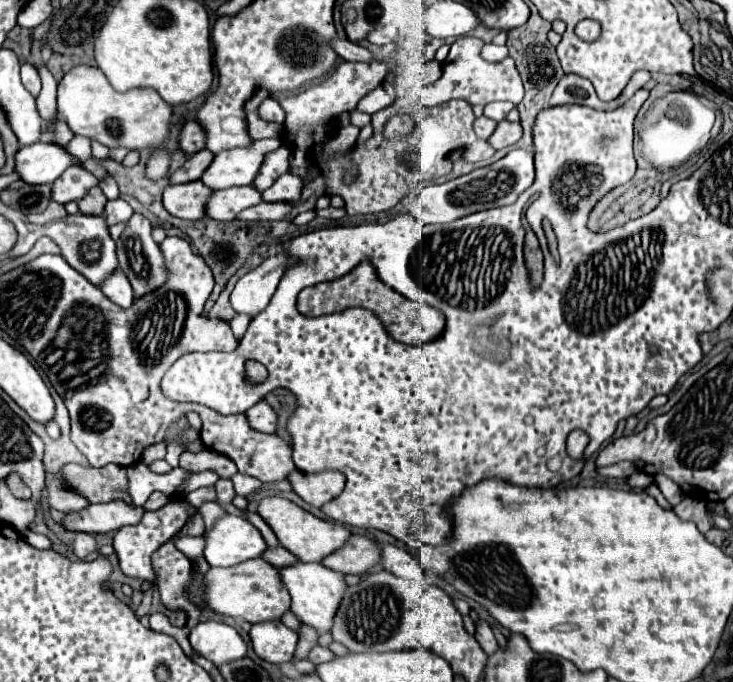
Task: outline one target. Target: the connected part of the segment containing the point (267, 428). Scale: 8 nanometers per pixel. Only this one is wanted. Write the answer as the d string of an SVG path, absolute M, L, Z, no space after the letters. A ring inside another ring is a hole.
M261 400L257 402L255 406L251 406L247 412L245 412L245 418L249 422L249 426L257 432L265 432L265 434L271 434L275 432L275 422L277 422L277 414L273 412L273 408Z

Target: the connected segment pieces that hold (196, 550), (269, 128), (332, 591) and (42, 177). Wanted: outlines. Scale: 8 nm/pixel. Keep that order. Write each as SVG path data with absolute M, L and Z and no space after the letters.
M181 534L177 540L175 540L179 546L179 550L189 556L189 558L197 558L197 556L203 556L203 536L189 536L189 534Z
M255 90L255 94L251 96L249 104L245 104L245 118L247 118L247 134L251 140L261 140L261 138L279 138L283 126L281 124L269 124L263 122L257 114L259 108L259 98L267 98L267 90Z
M321 562L313 564L291 564L285 568L279 568L279 576L287 592L291 594L291 612L305 624L313 626L319 632L329 632L329 626L333 624L333 614L337 612L337 606L341 602L341 594L345 592L345 580L341 572L325 568Z
M35 142L31 146L21 146L15 154L15 174L19 180L35 184L53 184L61 172L65 172L77 158L71 156L61 146L45 146Z

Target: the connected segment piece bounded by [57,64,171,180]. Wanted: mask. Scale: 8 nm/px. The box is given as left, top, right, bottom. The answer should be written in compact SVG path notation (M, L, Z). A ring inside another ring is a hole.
M79 64L71 68L57 88L57 112L69 128L89 140L97 140L107 148L149 150L151 160L147 164L147 178L161 180L169 168L169 154L161 150L169 138L171 106L149 88L133 88L129 92L117 92L107 82L105 74L97 66Z

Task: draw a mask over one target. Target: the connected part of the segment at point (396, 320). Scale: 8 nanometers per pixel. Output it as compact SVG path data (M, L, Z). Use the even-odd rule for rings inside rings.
M371 264L357 266L351 274L347 274L341 280L335 280L335 282L329 282L329 284L323 282L323 284L305 288L297 298L297 310L303 316L309 316L309 318L343 312L347 308L367 308L367 310L371 310L381 320L383 328L387 330L387 334L393 340L403 342L403 344L413 344L413 346L421 346L425 342L435 340L443 332L443 326L445 326L443 312L439 312L433 306L407 300L401 294L397 294L395 290L391 290L389 286L385 286L377 278Z

